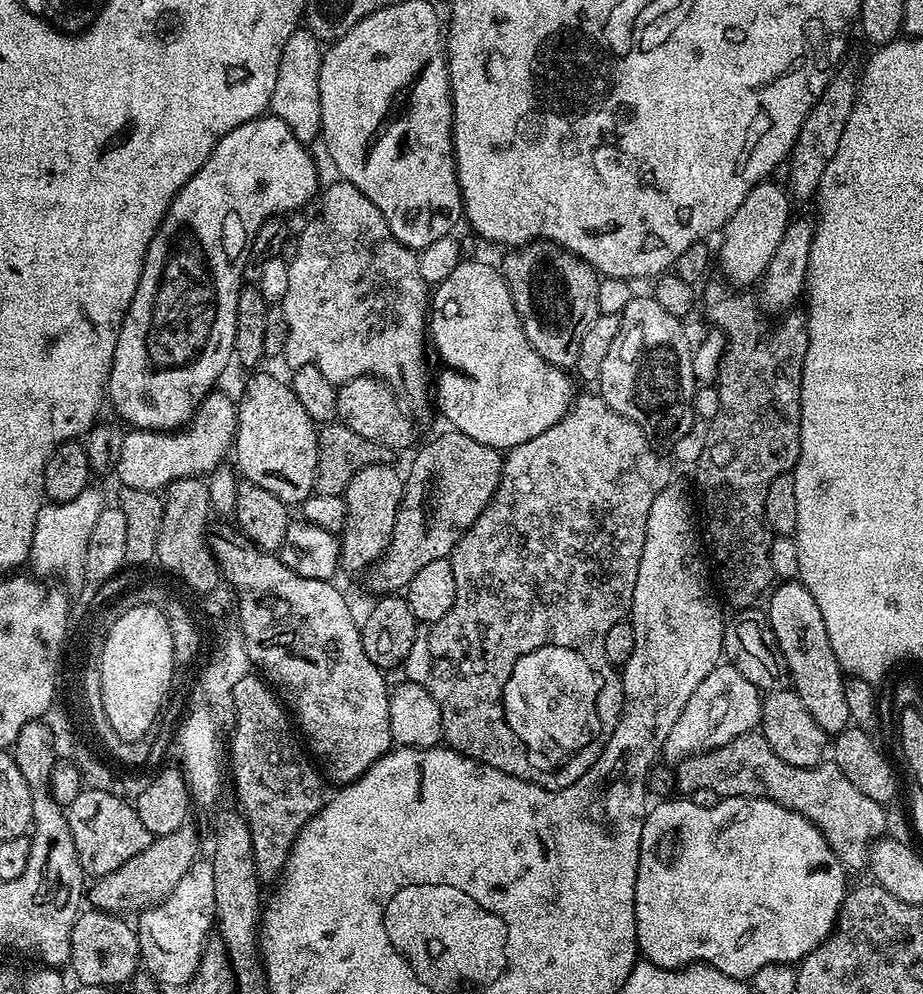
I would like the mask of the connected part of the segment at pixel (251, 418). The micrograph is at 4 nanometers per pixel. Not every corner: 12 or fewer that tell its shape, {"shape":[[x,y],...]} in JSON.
{"shape":[[268,372],[238,396],[235,467],[286,505],[316,487],[318,425]]}

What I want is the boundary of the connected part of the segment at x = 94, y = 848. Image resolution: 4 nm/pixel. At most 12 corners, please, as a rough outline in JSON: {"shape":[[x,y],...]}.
{"shape":[[85,787],[66,813],[92,878],[154,838],[127,799]]}

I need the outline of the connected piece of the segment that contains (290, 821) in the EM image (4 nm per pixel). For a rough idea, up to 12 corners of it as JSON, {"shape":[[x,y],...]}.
{"shape":[[263,675],[233,692],[230,784],[257,874],[283,873],[326,799]]}

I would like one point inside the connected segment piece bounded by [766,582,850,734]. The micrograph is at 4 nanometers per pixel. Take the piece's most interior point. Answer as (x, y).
(817, 678)

